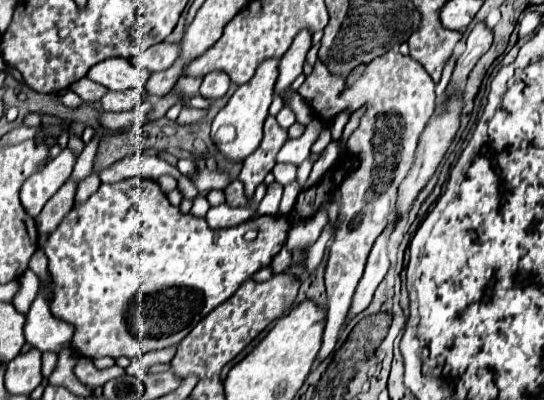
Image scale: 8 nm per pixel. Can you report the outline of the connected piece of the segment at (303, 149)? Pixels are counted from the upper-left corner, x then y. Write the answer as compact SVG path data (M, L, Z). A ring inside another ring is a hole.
M311 120L311 124L305 128L305 134L301 138L285 142L285 146L277 152L277 162L291 162L299 166L311 154L311 146L319 134L321 134L321 126L317 126L317 122Z

